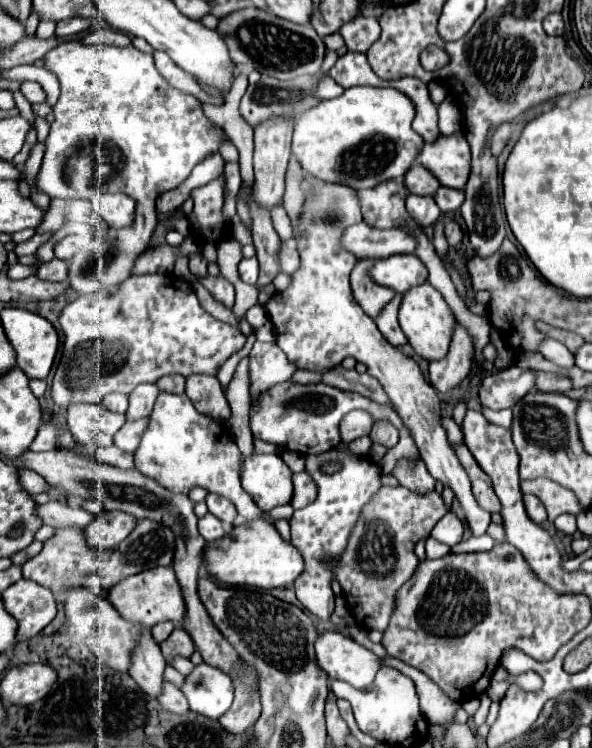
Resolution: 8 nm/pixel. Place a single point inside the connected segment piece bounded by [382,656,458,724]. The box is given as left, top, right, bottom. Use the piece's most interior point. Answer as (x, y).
(438, 708)

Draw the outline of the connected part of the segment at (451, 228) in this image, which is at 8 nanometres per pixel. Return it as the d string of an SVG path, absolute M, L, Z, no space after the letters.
M448 222L444 226L444 236L446 236L450 246L456 246L462 240L462 230L460 230L460 226L456 222Z

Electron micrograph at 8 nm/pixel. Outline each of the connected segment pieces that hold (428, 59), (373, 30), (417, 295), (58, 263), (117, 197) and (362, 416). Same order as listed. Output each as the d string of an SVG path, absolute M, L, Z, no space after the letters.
M430 46L428 50L424 50L420 60L426 70L436 70L436 68L444 66L444 62L448 62L448 56L438 46Z
M356 16L354 20L346 22L340 28L340 34L348 46L348 50L366 52L380 36L380 26L376 18L370 16Z
M428 282L414 286L412 290L408 290L402 296L402 304L398 310L398 320L400 326L410 342L410 346L416 350L418 356L426 358L426 360L436 360L436 358L444 358L444 354L448 352L448 342L452 336L452 322L454 322L454 314L450 310L450 306L446 304L446 300L442 298L442 294Z
M50 260L46 264L42 264L36 272L36 276L40 280L46 280L46 282L64 282L68 278L68 268L66 268L66 262L64 260Z
M100 192L92 200L92 210L100 214L110 228L124 228L132 224L134 210L136 210L136 200L130 198L124 192Z
M352 410L348 416L344 416L344 422L340 424L340 434L342 442L352 442L360 436L370 434L374 424L374 418L366 410Z

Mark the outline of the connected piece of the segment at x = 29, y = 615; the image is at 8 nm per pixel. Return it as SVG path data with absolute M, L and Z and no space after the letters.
M18 580L8 586L2 596L4 606L18 620L18 638L36 636L56 616L56 600L52 590L32 580Z

